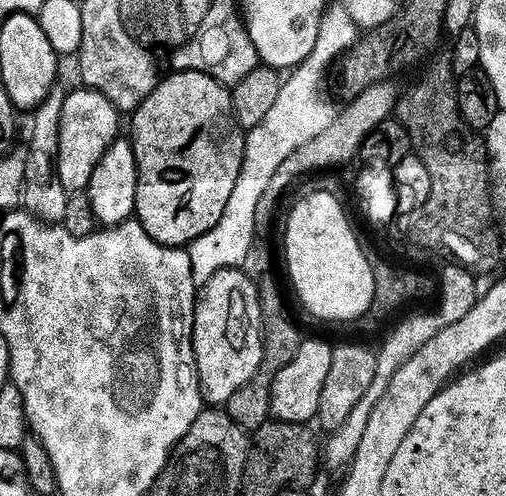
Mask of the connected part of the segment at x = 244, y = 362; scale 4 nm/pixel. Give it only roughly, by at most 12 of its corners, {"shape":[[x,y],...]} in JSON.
{"shape":[[218,270],[199,292],[193,356],[230,398],[262,369],[258,281]]}

